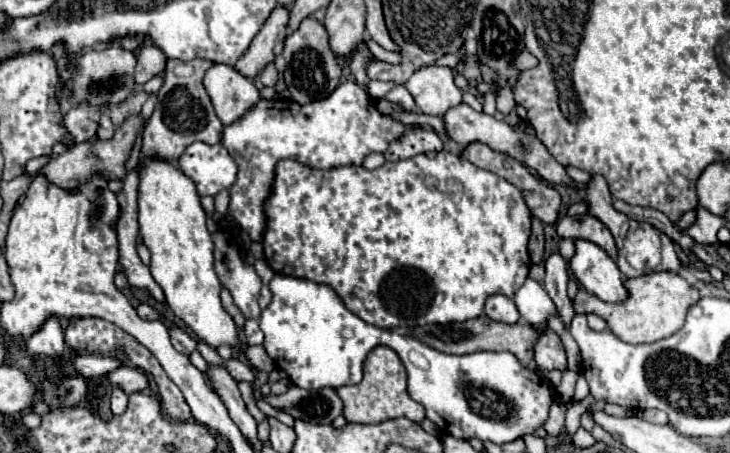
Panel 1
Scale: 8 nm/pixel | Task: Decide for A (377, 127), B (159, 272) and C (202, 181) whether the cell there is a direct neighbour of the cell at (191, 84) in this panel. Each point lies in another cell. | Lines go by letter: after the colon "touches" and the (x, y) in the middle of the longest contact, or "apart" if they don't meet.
A: touches (220, 134)
B: touches (160, 159)
C: touches (193, 143)

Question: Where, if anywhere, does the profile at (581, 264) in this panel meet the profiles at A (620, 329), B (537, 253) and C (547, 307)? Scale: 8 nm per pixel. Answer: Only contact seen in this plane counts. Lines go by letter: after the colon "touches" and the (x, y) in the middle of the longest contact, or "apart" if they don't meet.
A: touches (604, 300)
B: apart
C: apart

